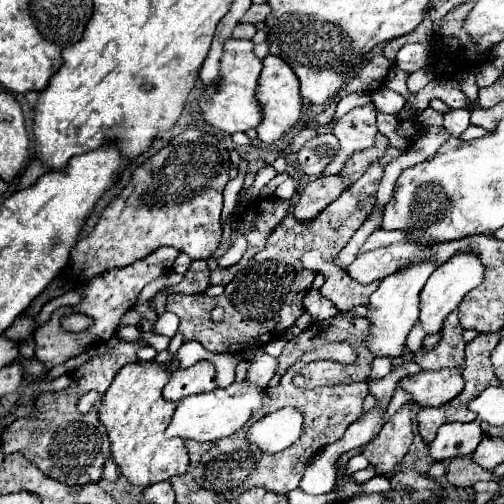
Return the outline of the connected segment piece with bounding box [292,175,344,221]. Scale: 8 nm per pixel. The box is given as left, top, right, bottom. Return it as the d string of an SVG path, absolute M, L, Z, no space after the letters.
M340 175L318 177L304 187L304 191L300 193L300 201L294 207L292 215L296 217L296 221L312 221L332 201L336 201L342 191L344 191L344 181Z

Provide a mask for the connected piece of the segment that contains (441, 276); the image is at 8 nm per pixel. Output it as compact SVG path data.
M458 253L444 265L436 267L436 271L428 277L422 293L420 293L420 323L428 335L436 335L442 329L442 323L446 321L448 313L452 313L462 297L470 293L474 287L478 287L484 279L484 267L480 259L472 253Z

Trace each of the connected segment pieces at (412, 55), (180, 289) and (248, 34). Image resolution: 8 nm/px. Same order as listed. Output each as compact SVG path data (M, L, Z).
M408 43L398 51L396 65L407 73L413 73L427 65L429 45L427 43Z
M192 261L188 271L184 273L184 279L172 287L174 293L184 293L184 295L190 295L190 293L204 293L206 287L208 287L208 279L210 279L210 271L208 271L208 265L206 261Z
M238 23L233 30L232 37L236 39L252 39L256 33L256 27L250 23Z

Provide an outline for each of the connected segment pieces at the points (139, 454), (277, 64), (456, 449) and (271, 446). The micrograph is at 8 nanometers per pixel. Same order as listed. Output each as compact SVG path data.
M154 361L124 365L104 393L98 417L110 439L112 459L120 473L132 485L154 485L170 481L174 475L188 473L188 453L182 439L166 439L164 431L176 409L176 403L164 401L162 387L168 383L170 371Z
M268 55L262 59L262 73L258 79L258 89L256 89L256 101L260 101L260 107L264 109L264 121L260 121L260 125L256 127L258 139L264 143L274 143L278 141L290 127L294 127L294 123L300 117L300 109L302 109L302 99L300 99L300 83L298 77L292 73L292 69L276 55Z
M478 419L472 423L446 423L438 429L436 439L430 443L430 455L436 461L472 455L482 439L484 433Z
M284 407L252 423L246 433L246 439L248 443L257 445L263 453L275 454L279 452L279 443L286 447L288 443L298 441L300 433L302 413L294 407Z

